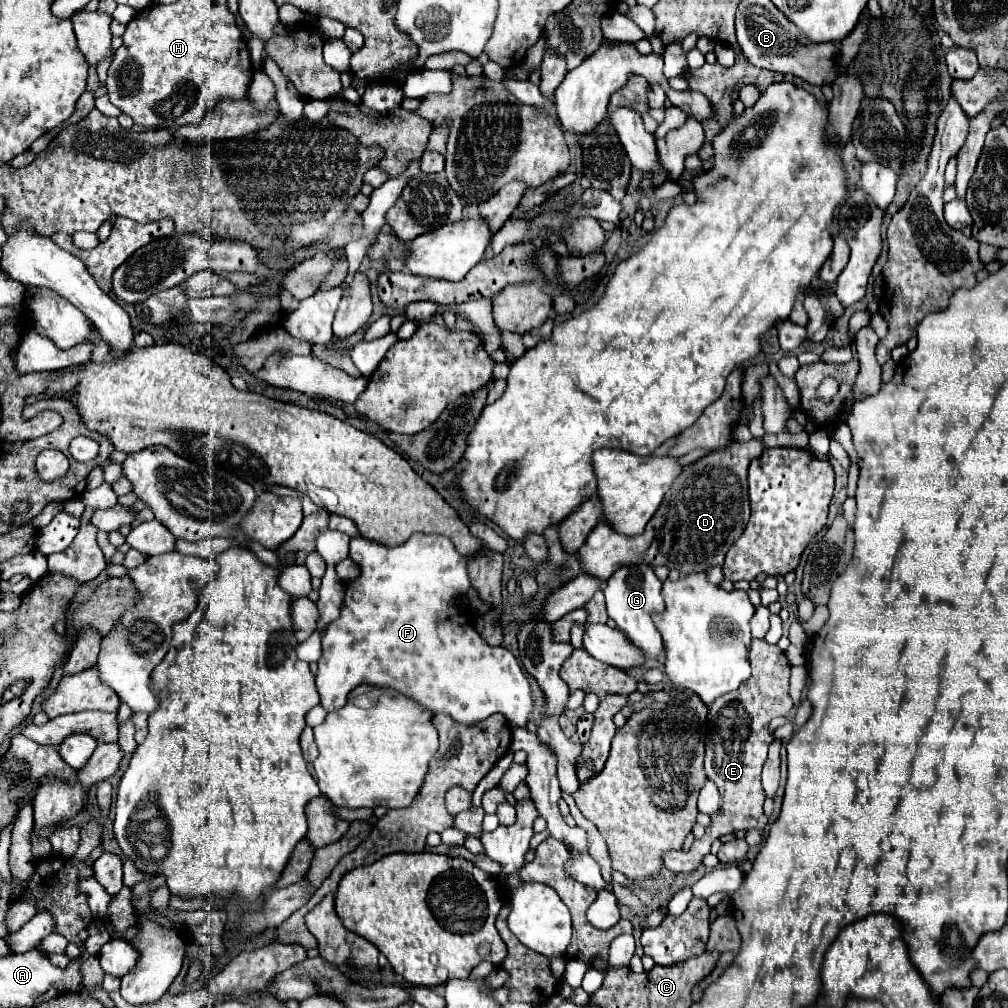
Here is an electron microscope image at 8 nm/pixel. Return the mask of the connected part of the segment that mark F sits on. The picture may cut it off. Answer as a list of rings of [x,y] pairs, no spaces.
[[[414,533],[406,543],[398,545],[398,547],[388,547],[388,545],[382,545],[378,541],[372,541],[372,539],[366,539],[362,535],[356,535],[352,537],[350,541],[350,559],[354,563],[360,565],[360,577],[352,583],[346,585],[346,597],[340,605],[340,617],[336,621],[332,621],[326,631],[324,631],[324,637],[322,637],[322,657],[318,661],[318,675],[316,675],[316,689],[320,693],[320,703],[326,707],[326,711],[336,711],[340,709],[344,703],[346,703],[346,697],[352,689],[356,689],[358,685],[362,683],[368,683],[368,685],[378,685],[378,687],[390,687],[390,689],[396,689],[398,693],[410,697],[412,701],[416,701],[416,705],[420,705],[424,711],[432,713],[432,715],[450,715],[454,721],[460,721],[464,725],[476,725],[484,719],[488,719],[490,715],[494,713],[502,713],[512,727],[526,727],[528,721],[530,721],[530,713],[532,713],[532,707],[534,707],[534,699],[532,699],[532,689],[530,689],[530,683],[526,679],[526,675],[522,673],[516,657],[506,649],[506,647],[492,647],[488,645],[480,633],[474,629],[474,625],[468,621],[468,615],[458,607],[456,599],[466,595],[468,589],[472,587],[470,585],[470,577],[468,577],[468,567],[466,567],[466,557],[460,555],[454,547],[454,543],[444,537],[444,535],[426,535],[426,533]]]

